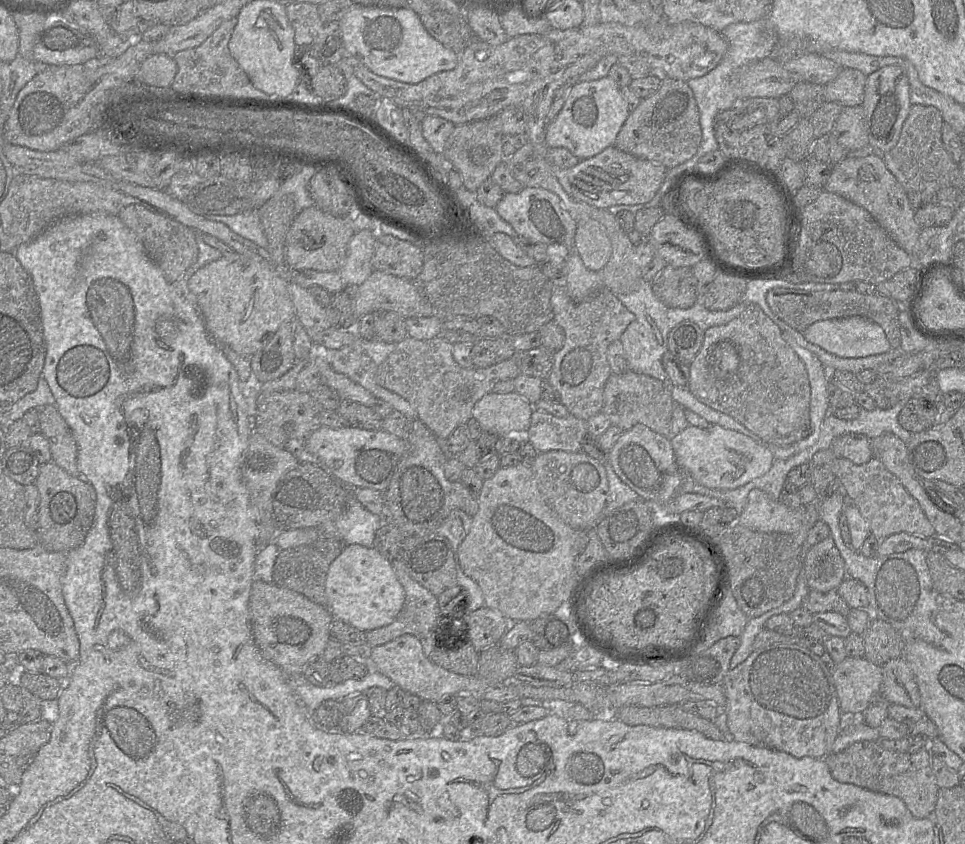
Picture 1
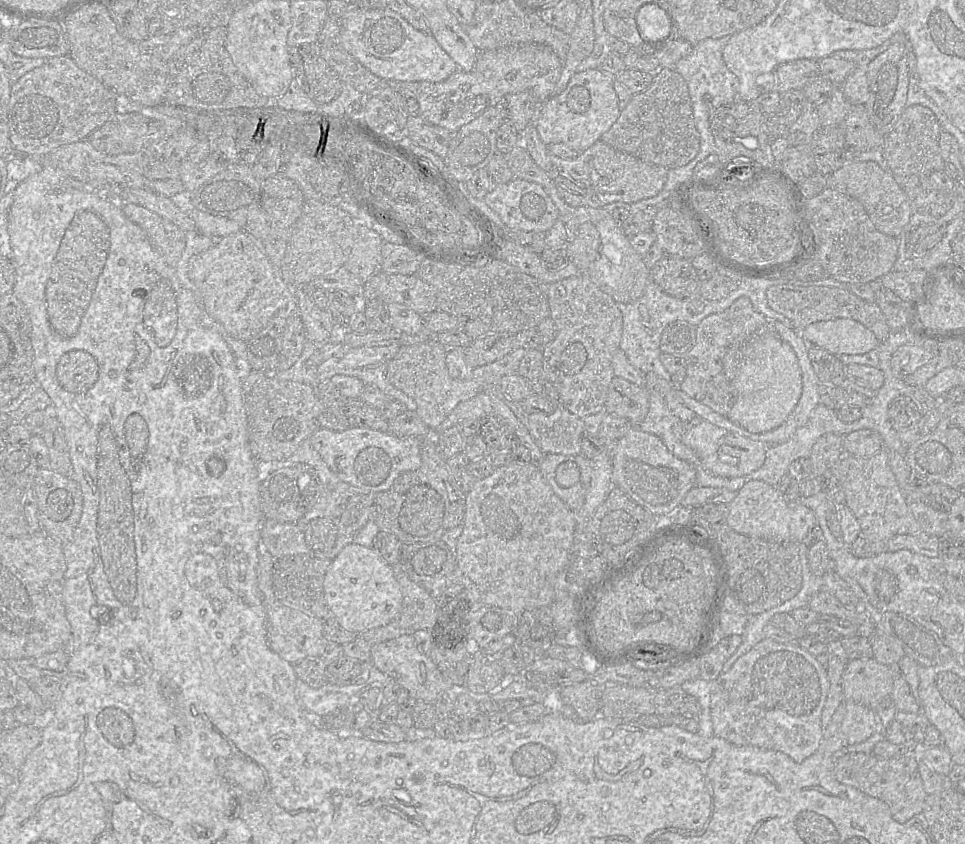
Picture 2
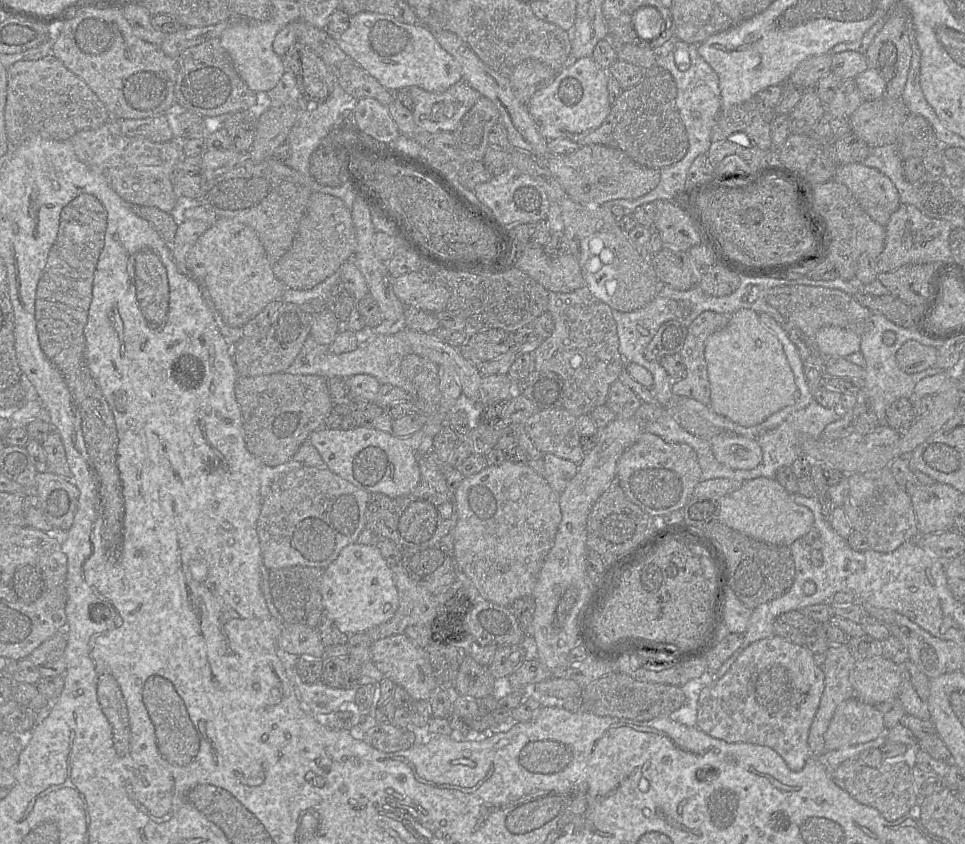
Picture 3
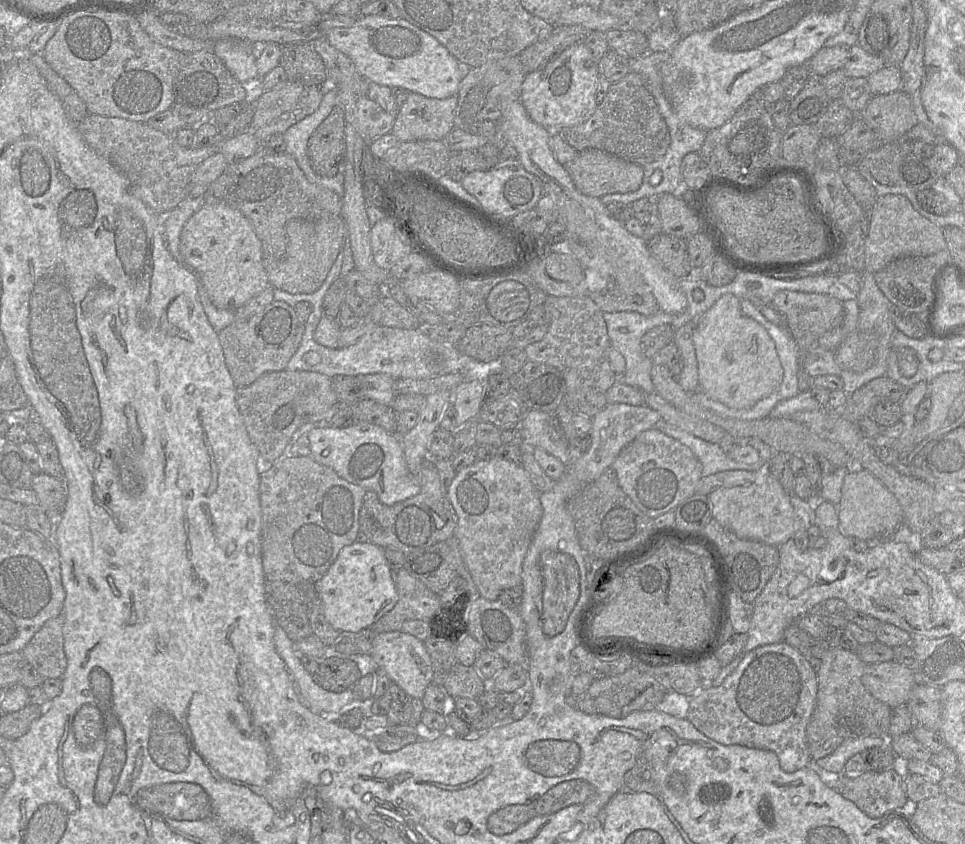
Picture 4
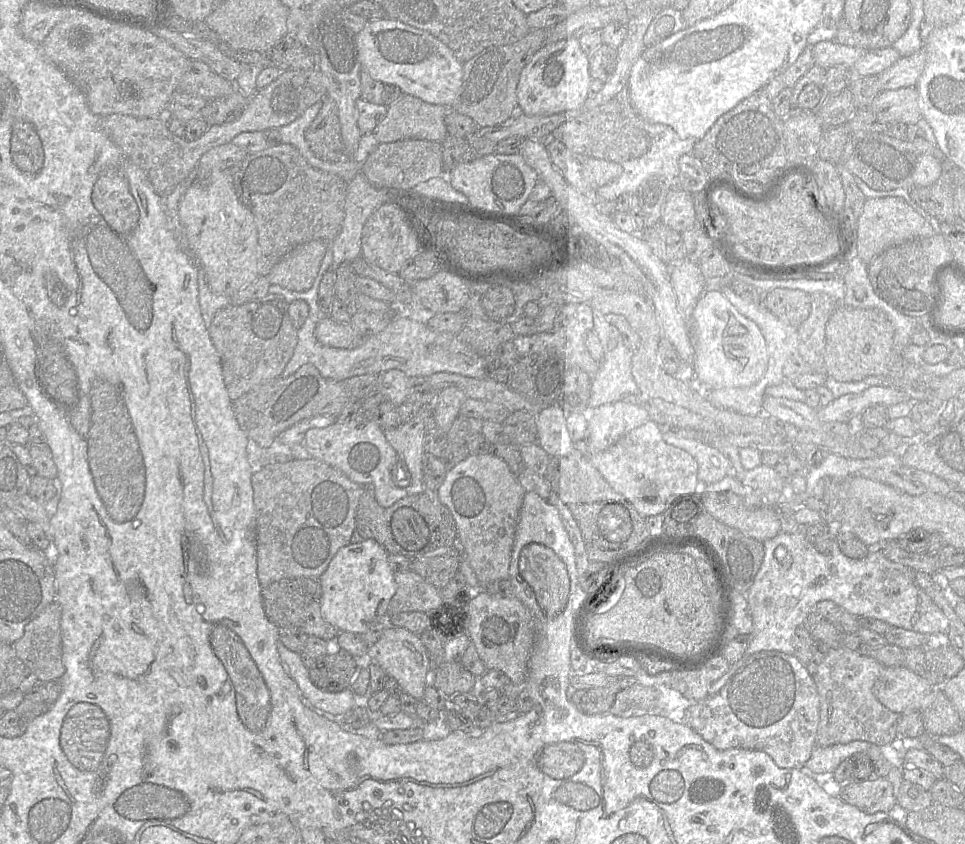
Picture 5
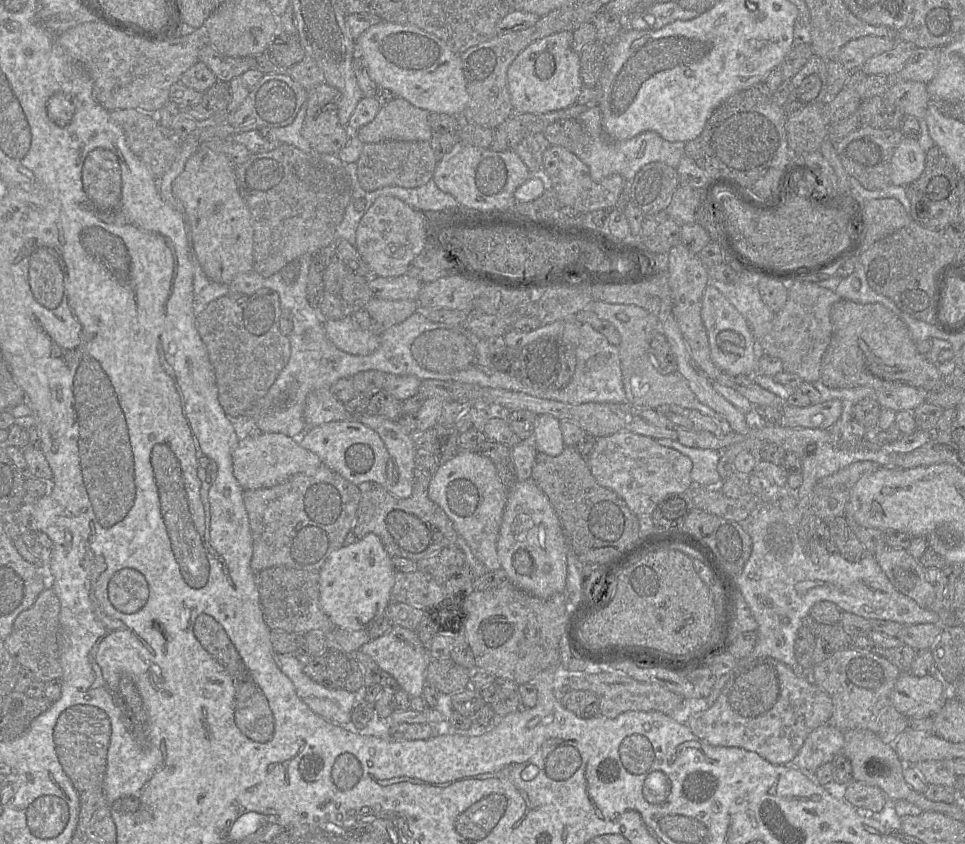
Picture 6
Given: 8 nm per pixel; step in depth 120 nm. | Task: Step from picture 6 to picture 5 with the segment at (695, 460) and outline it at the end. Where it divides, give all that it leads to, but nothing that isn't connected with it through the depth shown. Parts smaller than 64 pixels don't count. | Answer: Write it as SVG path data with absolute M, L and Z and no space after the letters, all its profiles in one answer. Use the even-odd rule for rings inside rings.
M663 429L666 443L685 450L697 462L700 483L712 484L722 480L731 471L730 461L704 440L689 439L677 434L675 429Z

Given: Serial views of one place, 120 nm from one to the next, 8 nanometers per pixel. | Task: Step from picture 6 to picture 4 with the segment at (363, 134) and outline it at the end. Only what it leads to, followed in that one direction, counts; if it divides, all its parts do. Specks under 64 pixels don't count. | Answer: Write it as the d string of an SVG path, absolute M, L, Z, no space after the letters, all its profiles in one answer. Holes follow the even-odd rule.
M409 92L406 101L398 109L391 134L399 142L442 140L454 128L456 106L457 93L445 99L435 99Z

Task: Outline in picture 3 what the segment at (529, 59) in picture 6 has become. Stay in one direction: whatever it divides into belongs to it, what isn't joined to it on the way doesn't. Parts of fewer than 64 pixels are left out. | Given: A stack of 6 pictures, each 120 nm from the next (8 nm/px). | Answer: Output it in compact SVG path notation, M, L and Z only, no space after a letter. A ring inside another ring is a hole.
M590 57L570 61L558 70L552 81L536 91L527 103L528 112L539 133L546 139L564 138L577 142L597 129L610 113L607 89L609 74Z

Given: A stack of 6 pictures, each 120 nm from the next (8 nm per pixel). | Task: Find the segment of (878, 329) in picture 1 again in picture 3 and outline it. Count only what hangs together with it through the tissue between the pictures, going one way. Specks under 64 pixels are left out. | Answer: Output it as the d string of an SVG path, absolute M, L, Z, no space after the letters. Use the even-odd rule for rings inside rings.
M826 326L815 335L818 350L825 357L843 357L860 351L861 336L849 329Z

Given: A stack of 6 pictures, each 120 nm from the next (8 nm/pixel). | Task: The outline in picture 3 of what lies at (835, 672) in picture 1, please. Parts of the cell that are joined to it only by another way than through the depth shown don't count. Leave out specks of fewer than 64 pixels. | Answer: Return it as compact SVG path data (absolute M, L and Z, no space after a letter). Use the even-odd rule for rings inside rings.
M883 656L856 661L850 674L854 698L873 706L898 698L901 666Z

